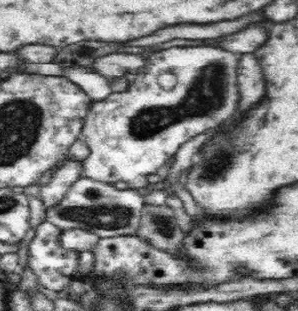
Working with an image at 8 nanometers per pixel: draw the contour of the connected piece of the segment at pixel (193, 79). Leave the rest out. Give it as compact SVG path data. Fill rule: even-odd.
M171 47L171 49L163 49L163 51L155 53L153 57L149 57L149 63L147 63L145 67L141 67L141 69L135 71L134 77L125 91L113 92L105 101L93 101L93 105L91 105L91 109L89 109L89 115L85 117L81 135L81 139L85 140L87 147L90 149L87 159L81 162L81 178L91 179L93 182L109 184L124 181L129 186L128 191L132 190L137 192L137 194L143 194L143 196L147 197L149 193L148 188L150 185L153 185L149 183L147 177L156 174L157 169L167 166L168 160L176 155L179 147L181 147L183 143L187 143L189 139L193 139L193 137L197 137L197 135L207 134L209 131L217 129L217 127L227 123L229 117L236 114L237 107L239 107L239 99L241 99L238 82L239 57L237 54L227 55L227 51L221 51L221 49L217 49L217 47ZM161 75L175 75L177 81L175 81L175 85L173 85L172 89L163 89L163 85L159 82L163 81Z

